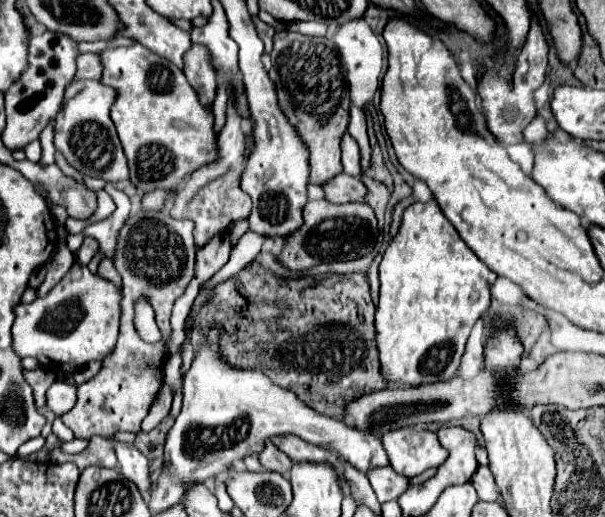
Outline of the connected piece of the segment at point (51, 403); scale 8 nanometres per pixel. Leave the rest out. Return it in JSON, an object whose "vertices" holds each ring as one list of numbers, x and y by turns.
{"vertices":[[58,380,48,388,46,398,48,398,48,408,56,416,62,416,68,410,72,410,76,404,76,386,70,386,70,384]]}

